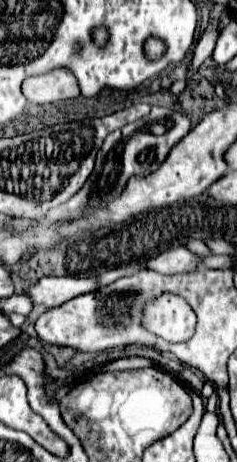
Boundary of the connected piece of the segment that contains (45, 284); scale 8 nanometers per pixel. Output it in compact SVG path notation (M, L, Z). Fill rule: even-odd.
M62 276L62 278L40 278L34 288L28 290L34 304L44 308L56 308L64 302L98 290L100 284L96 278L76 278L76 276Z

